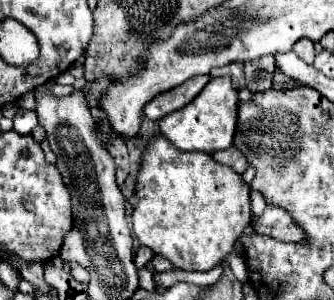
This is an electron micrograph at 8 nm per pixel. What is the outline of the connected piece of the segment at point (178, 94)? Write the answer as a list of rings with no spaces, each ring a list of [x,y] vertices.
[[[193,76],[185,84],[171,88],[169,92],[161,92],[161,96],[155,96],[147,106],[145,106],[145,116],[151,120],[161,120],[163,116],[183,108],[189,104],[209,82],[209,76]]]

